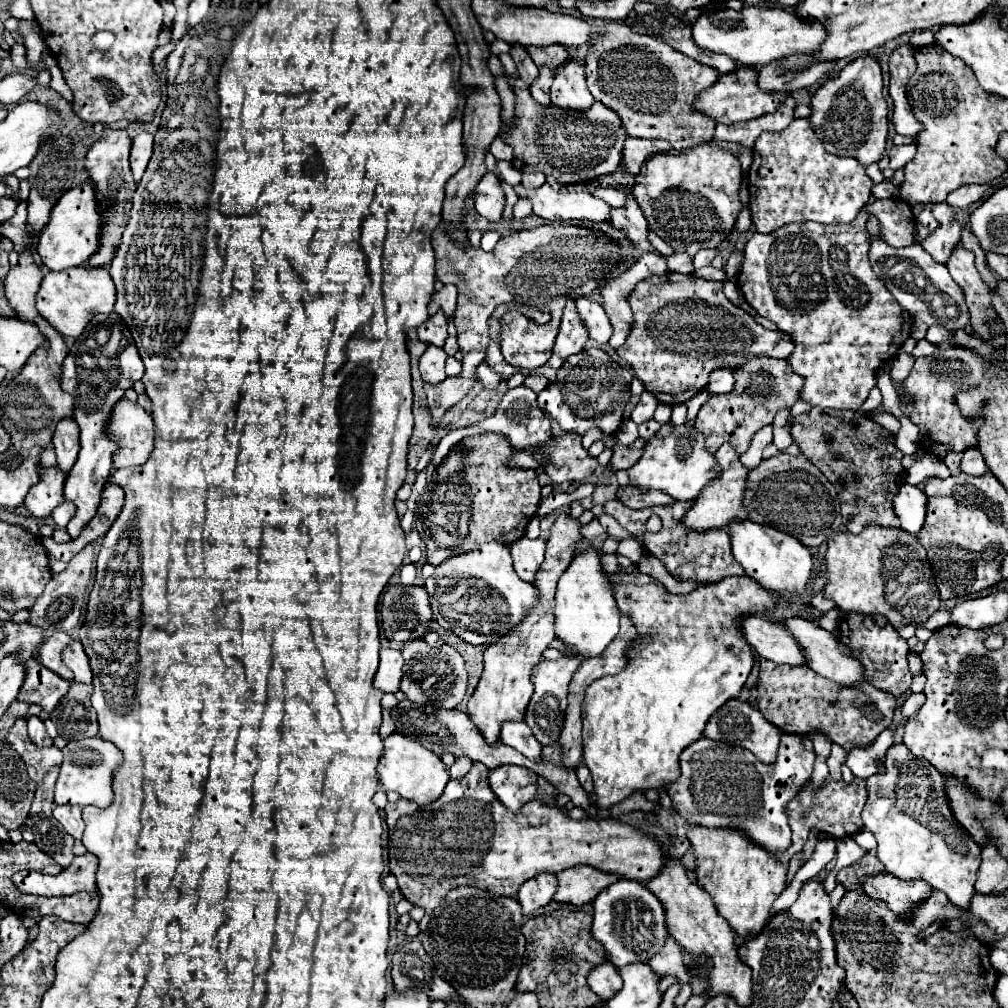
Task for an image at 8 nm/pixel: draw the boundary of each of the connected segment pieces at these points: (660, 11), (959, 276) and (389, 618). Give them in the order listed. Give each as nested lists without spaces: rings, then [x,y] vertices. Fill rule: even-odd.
[[[641,1],[641,3],[635,5],[635,9],[629,13],[629,17],[627,17],[625,23],[627,23],[631,29],[635,29],[637,33],[649,33],[649,35],[653,35],[653,37],[659,37],[659,39],[667,41],[673,49],[679,49],[681,53],[685,53],[687,57],[691,57],[691,59],[695,59],[695,61],[699,61],[699,63],[705,63],[705,65],[709,65],[709,67],[715,67],[719,73],[727,73],[727,71],[733,71],[733,69],[737,67],[735,61],[725,59],[723,55],[715,55],[715,53],[705,51],[705,49],[701,49],[699,45],[695,45],[695,41],[693,41],[693,37],[691,37],[691,23],[687,21],[685,15],[681,15],[679,11],[675,11],[675,9],[671,9],[671,7],[651,5],[651,3]]]
[[[961,243],[953,251],[951,259],[947,261],[951,277],[963,287],[967,297],[967,307],[971,313],[971,327],[975,337],[983,341],[991,341],[991,321],[999,321],[999,315],[991,303],[991,291],[983,283],[977,267],[975,267],[975,255],[971,251],[965,251]]]
[[[391,585],[381,597],[381,627],[391,641],[423,637],[431,619],[427,593],[421,587]],[[401,629],[413,633],[399,633]]]

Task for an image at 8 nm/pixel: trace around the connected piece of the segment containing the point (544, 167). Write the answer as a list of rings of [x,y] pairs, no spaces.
[[[519,77],[509,79],[509,85],[517,97],[515,127],[507,133],[501,131],[501,135],[515,149],[515,159],[511,163],[517,171],[543,171],[545,175],[557,177],[559,183],[575,183],[589,181],[603,173],[613,173],[617,169],[627,135],[619,125],[619,117],[615,117],[615,113],[605,105],[593,103],[587,113],[563,113],[563,109],[555,109],[555,105],[543,107],[535,103],[529,95],[529,87],[523,85]]]

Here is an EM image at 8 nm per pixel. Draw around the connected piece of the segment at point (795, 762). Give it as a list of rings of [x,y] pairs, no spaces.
[[[783,735],[777,761],[763,765],[743,747],[701,737],[681,753],[679,781],[675,781],[675,785],[667,785],[675,811],[691,825],[739,831],[767,853],[781,857],[791,847],[787,805],[807,783],[815,761],[815,753],[805,751],[801,741],[803,737]]]

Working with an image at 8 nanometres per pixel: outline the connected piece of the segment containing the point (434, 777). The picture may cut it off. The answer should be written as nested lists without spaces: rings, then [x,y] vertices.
[[[391,733],[383,743],[385,743],[385,749],[379,759],[377,773],[385,789],[397,791],[403,799],[415,801],[419,805],[427,805],[443,793],[449,781],[449,767],[433,751],[425,749],[417,741],[411,741],[399,733]]]

